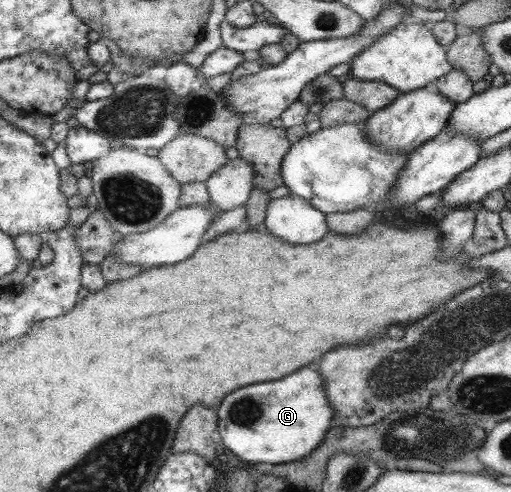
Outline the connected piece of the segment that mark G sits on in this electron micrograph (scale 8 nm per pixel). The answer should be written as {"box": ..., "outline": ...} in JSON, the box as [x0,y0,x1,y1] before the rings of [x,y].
{"box":[216,365,332,464],"outline":[[[312,365],[310,369],[298,369],[290,373],[290,377],[282,377],[274,383],[246,385],[228,393],[226,401],[216,411],[217,431],[222,445],[246,463],[288,464],[310,455],[322,443],[332,414],[320,374]]]}

